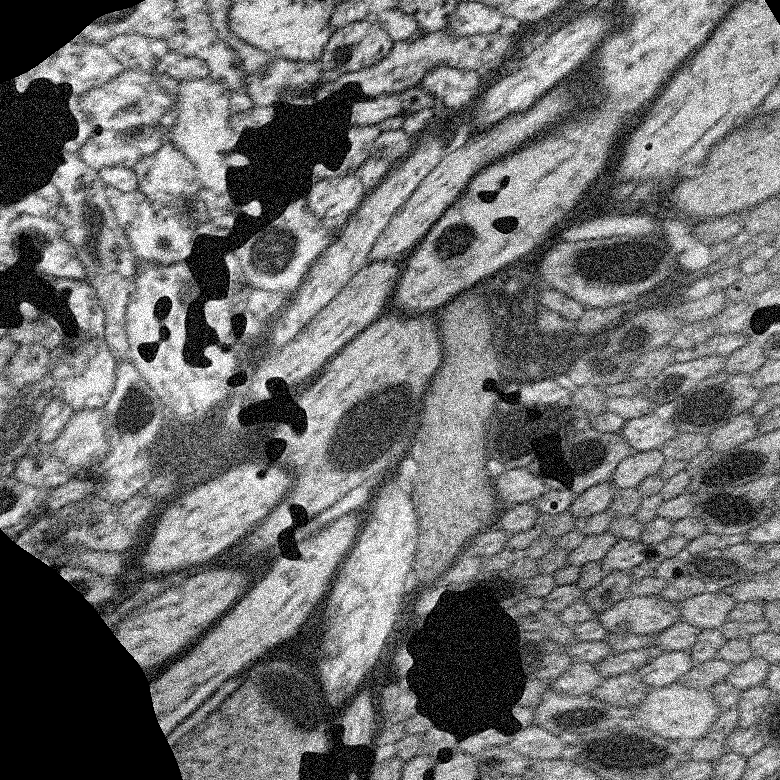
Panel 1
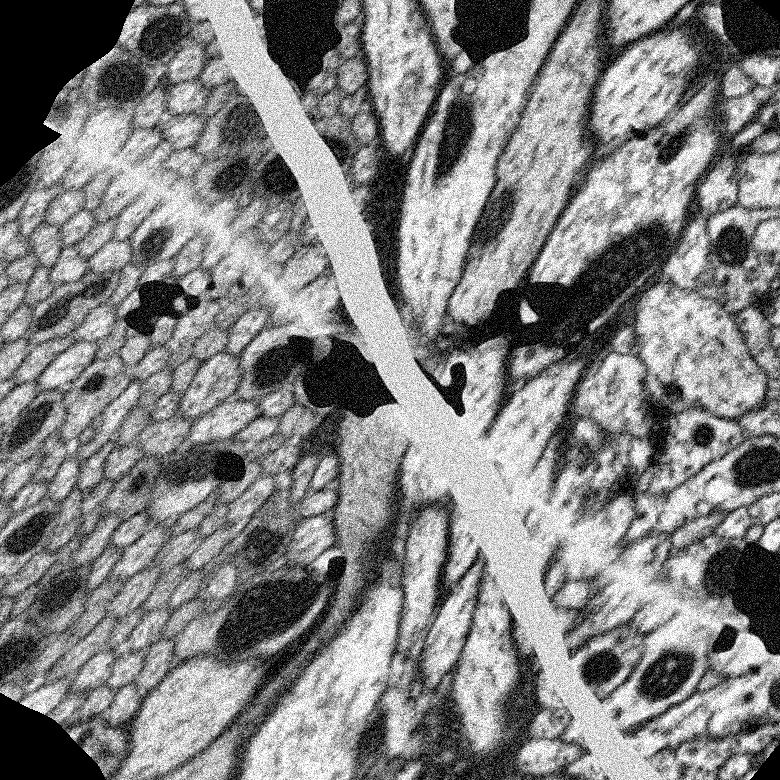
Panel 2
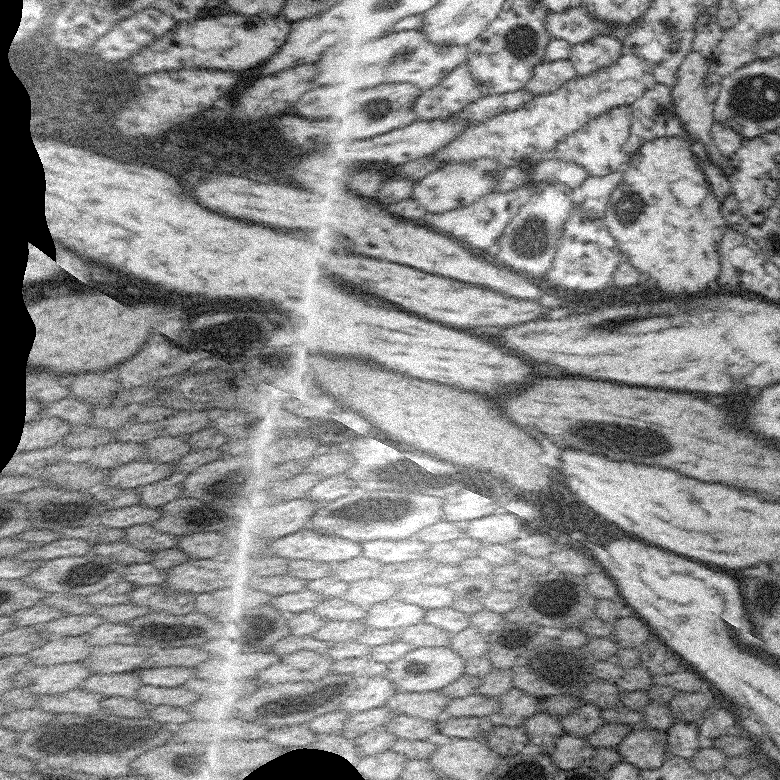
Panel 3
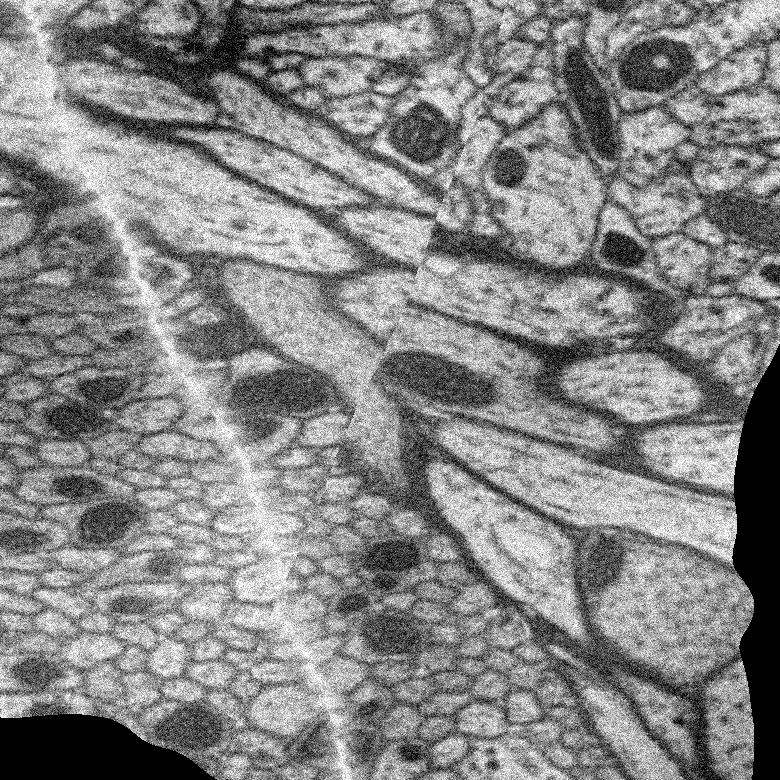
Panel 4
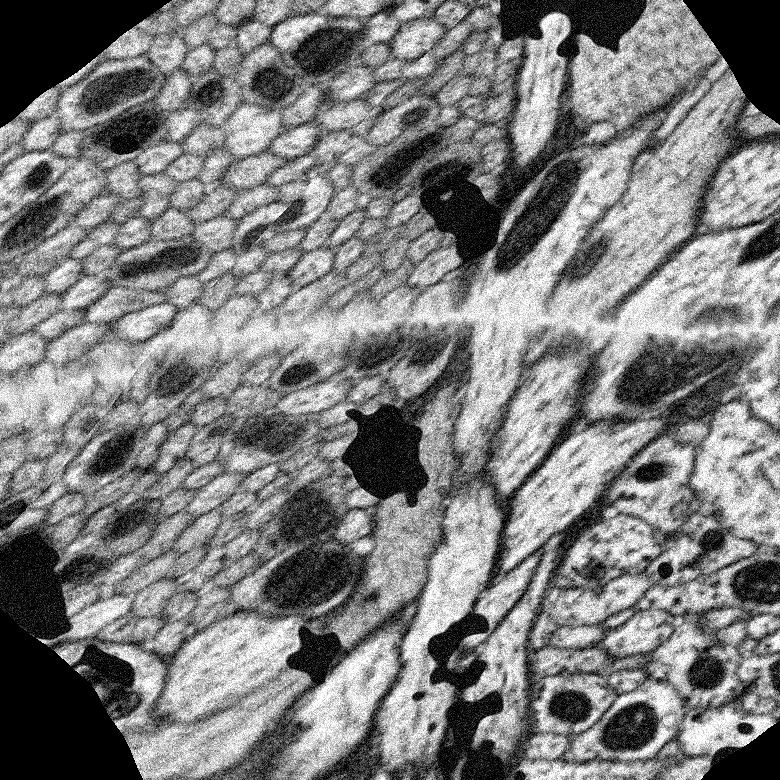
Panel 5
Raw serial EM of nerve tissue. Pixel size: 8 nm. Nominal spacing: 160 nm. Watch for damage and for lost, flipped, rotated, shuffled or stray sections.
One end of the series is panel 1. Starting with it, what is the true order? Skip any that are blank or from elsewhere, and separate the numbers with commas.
1, 4, 3, 2, 5

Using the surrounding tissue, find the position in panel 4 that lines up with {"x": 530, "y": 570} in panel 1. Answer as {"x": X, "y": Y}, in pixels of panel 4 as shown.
{"x": 315, "y": 552}

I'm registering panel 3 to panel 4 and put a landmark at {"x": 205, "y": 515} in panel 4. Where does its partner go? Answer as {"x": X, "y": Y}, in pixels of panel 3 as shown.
{"x": 327, "y": 618}

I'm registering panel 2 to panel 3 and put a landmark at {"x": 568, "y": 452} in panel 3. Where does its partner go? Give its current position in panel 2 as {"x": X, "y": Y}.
{"x": 428, "y": 289}

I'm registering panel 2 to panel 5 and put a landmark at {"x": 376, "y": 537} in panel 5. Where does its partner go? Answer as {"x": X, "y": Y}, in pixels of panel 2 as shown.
{"x": 353, "y": 533}

